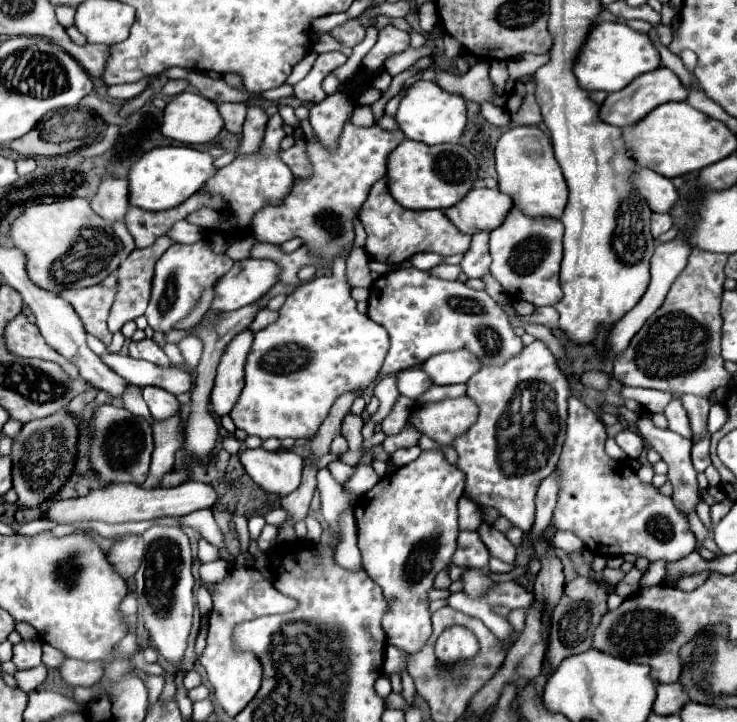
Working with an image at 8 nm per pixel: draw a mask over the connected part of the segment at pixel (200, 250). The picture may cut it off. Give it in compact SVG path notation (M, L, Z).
M204 240L196 244L174 244L170 246L162 258L156 262L156 274L152 282L152 298L146 308L146 318L152 330L168 332L176 322L180 322L196 304L202 290L216 284L220 276L224 276L232 268L232 260L226 254L214 254L204 244Z

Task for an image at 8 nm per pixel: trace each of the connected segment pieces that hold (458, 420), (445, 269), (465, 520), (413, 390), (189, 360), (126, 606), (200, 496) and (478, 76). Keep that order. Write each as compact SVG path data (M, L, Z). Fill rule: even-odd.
M462 396L456 400L442 400L420 408L416 406L408 420L412 420L412 424L434 442L450 446L454 436L462 434L466 428L470 428L470 424L474 424L476 416L476 404L468 396Z
M440 264L440 266L434 266L430 272L432 272L434 276L446 278L446 280L458 280L458 276L462 274L462 272L460 272L460 266L448 266L448 264Z
M462 496L460 506L458 506L458 526L460 530L478 530L478 526L482 524L482 510L468 498Z
M409 369L397 374L397 388L401 395L416 401L432 385L428 375L418 369Z
M188 334L188 336L184 336L176 346L180 348L180 352L182 352L182 356L184 356L184 366L186 366L188 370L194 370L196 364L200 362L200 356L202 356L202 350L204 350L204 348L202 348L204 344L200 344L200 338L194 336L194 334Z
M128 592L128 594L126 594L126 598L124 598L124 600L122 600L122 604L120 604L120 610L124 612L124 616L134 616L134 614L136 614L138 604L136 604L136 598L134 598L134 594L132 594L132 592Z
M184 482L174 488L156 488L156 490L144 490L138 484L112 484L106 486L104 490L92 490L88 496L82 498L54 502L46 512L46 516L62 524L80 522L80 520L128 522L128 520L154 520L162 516L186 516L202 508L212 508L216 504L218 504L218 492L210 484L202 484L202 482Z
M480 60L476 62L476 66L472 66L464 78L460 76L452 76L450 72L442 70L440 66L432 64L434 68L434 74L436 74L436 84L440 84L446 92L458 92L462 94L464 98L476 102L476 104L482 104L482 102L490 102L494 90L492 90L492 84L488 80L488 62L486 60Z

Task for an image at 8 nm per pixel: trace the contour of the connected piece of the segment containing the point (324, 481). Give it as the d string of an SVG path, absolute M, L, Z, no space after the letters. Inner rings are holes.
M320 468L316 474L316 480L318 480L318 490L322 494L322 514L324 514L326 522L330 524L330 528L340 536L338 516L344 508L350 506L350 498L348 498L348 494L344 494L342 486L338 482L334 482L328 468Z

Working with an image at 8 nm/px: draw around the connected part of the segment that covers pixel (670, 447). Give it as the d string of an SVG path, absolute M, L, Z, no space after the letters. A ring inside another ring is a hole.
M642 414L638 420L638 432L648 442L652 450L656 450L662 460L668 464L668 478L674 486L674 502L676 506L688 514L700 500L700 490L696 482L696 470L690 460L690 448L692 442L688 438L682 438L680 434L672 430L660 430L656 428L648 414Z

